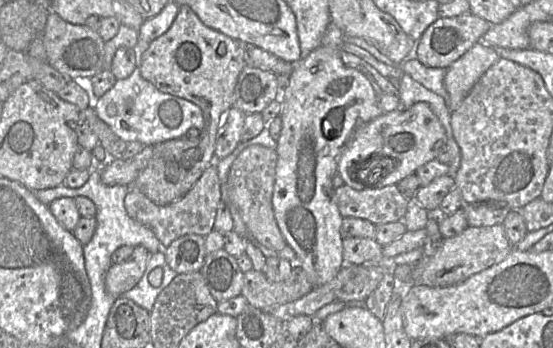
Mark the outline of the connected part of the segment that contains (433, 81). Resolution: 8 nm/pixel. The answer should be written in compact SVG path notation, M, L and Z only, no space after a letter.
M411 57L400 64L402 72L409 74L425 88L443 97L449 103L449 94L444 85L447 68L432 68L425 66L415 57Z

